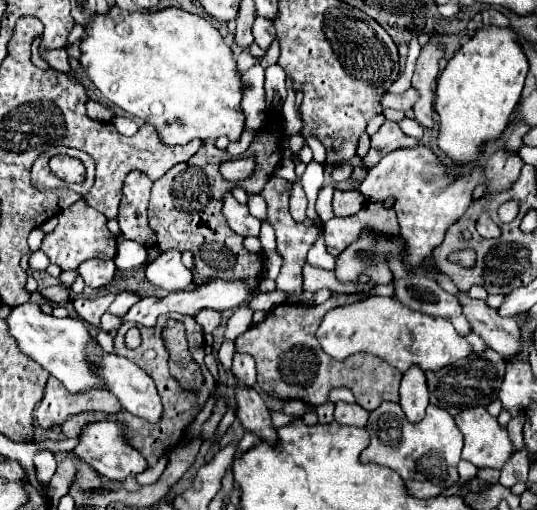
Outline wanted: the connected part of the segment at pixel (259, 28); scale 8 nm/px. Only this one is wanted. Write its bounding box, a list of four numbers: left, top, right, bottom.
[252,17,276,51]

